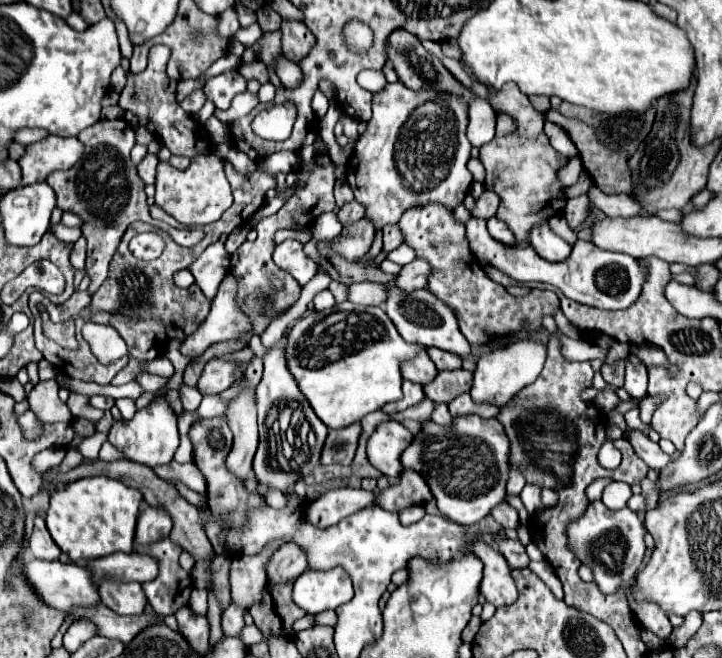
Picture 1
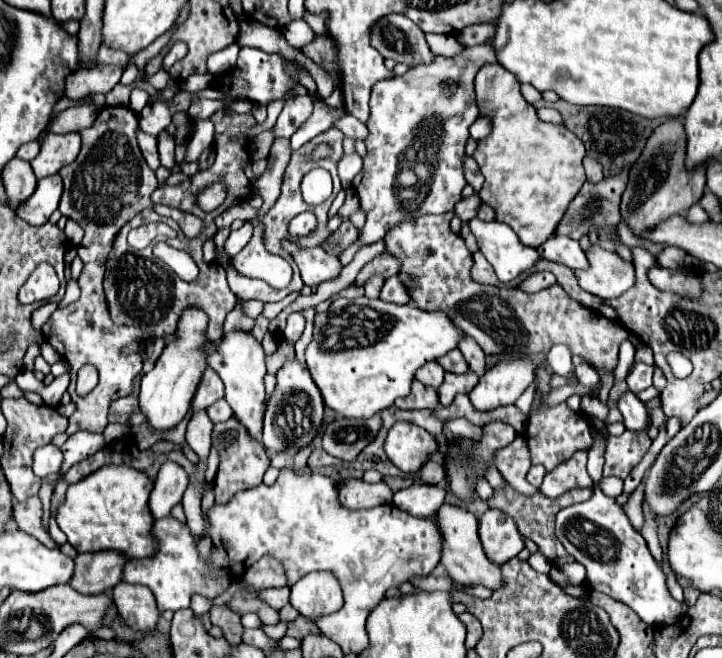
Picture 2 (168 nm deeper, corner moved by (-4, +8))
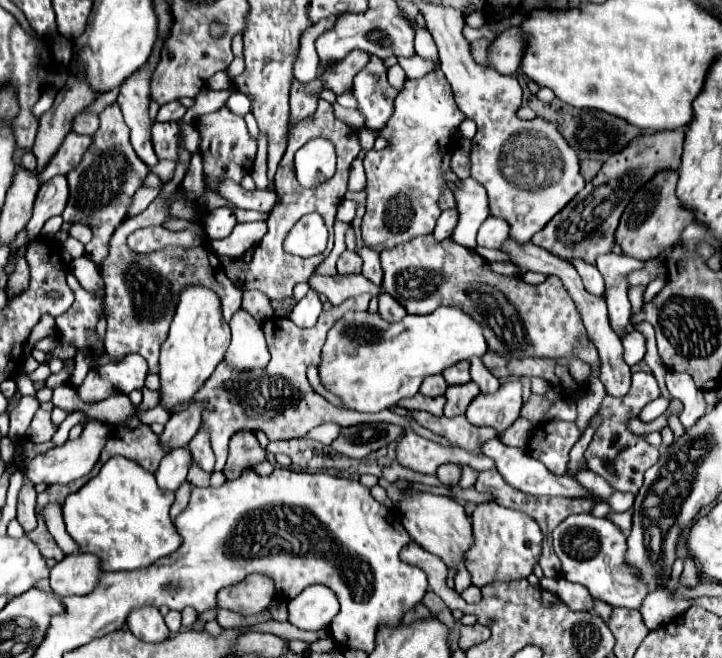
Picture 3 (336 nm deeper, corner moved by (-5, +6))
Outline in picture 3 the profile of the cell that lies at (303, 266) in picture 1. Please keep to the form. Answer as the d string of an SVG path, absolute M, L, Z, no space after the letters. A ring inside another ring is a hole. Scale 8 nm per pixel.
M311 275L309 285L323 293L333 305L341 305L343 301L369 293L373 297L381 295L381 287L373 285L369 279L365 279L363 275L337 275L337 277L323 277L323 275Z

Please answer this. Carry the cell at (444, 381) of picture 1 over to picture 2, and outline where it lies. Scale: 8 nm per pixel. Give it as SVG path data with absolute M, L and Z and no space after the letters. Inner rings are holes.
M472 371L462 373L462 375L446 373L446 375L444 375L444 383L438 387L440 403L442 403L444 407L450 405L456 393L470 393L476 383L478 383L478 375L472 373Z

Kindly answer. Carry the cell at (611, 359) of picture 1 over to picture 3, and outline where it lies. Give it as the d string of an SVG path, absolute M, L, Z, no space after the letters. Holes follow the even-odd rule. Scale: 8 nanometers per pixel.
M667 372L665 377L665 385L672 397L681 400L684 409L679 419L685 429L690 428L694 423L705 415L705 399L703 399L703 391L694 385L692 377L687 373Z

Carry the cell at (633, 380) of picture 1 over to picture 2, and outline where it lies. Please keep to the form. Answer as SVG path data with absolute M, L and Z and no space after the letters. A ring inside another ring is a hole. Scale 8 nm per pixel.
M634 363L632 371L626 377L626 383L628 383L630 391L638 393L642 389L648 389L652 385L652 373L654 373L654 367L644 365L644 363Z

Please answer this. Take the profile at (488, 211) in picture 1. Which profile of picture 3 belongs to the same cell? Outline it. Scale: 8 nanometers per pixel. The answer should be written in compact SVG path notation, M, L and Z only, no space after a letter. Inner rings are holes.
M447 209L439 215L437 219L437 225L435 225L435 231L433 231L433 237L435 241L443 241L447 237L451 237L455 225L457 225L457 219L459 219L459 213L455 209Z

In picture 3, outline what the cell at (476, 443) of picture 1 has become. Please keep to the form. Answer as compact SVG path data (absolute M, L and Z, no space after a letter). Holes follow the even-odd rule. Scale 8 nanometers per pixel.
M519 417L503 435L503 443L511 445L511 447L527 447L529 439L531 439L531 431L533 431L533 423L525 417Z

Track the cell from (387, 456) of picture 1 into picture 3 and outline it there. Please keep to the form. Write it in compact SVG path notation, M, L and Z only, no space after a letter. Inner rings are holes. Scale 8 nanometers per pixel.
M407 431L403 435L403 439L399 441L397 455L399 455L399 463L403 467L409 467L419 473L427 473L427 475L435 475L437 467L445 465L445 463L469 465L475 471L487 471L487 469L495 467L493 459L489 459L485 455L471 455L457 447L443 447L435 441L415 435L413 431Z

